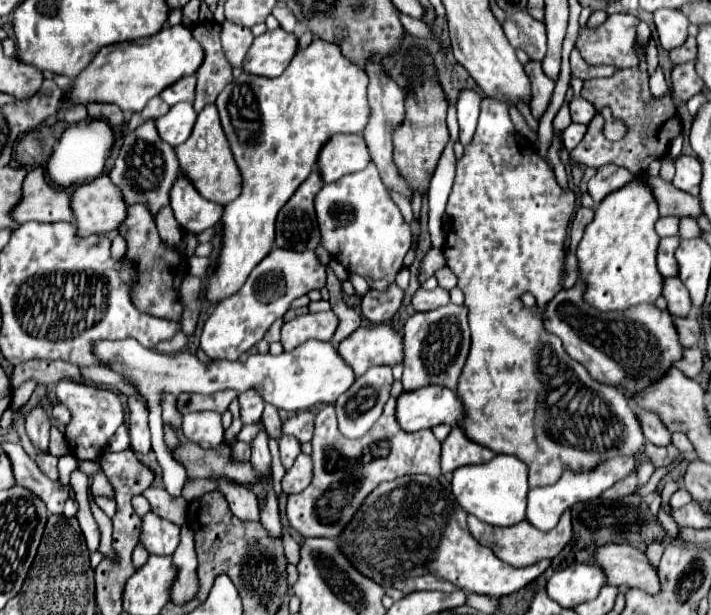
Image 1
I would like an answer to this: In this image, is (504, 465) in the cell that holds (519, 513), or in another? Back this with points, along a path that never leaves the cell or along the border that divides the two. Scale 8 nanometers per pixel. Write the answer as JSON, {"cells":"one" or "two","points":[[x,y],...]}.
{"cells":"one","points":[[508,499]]}

